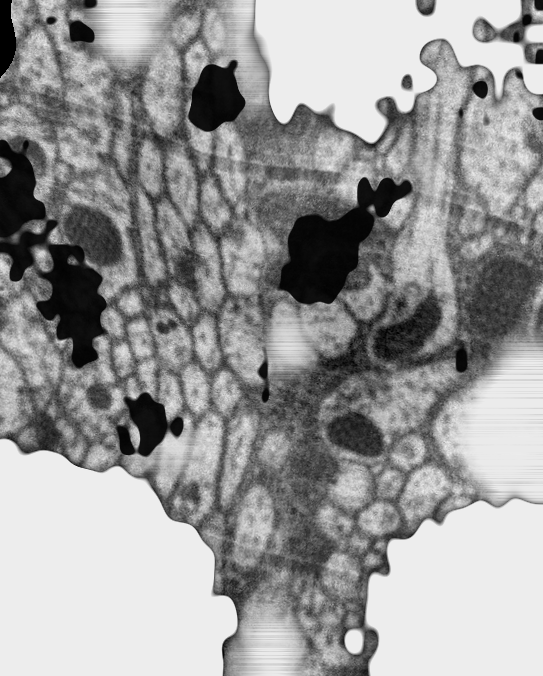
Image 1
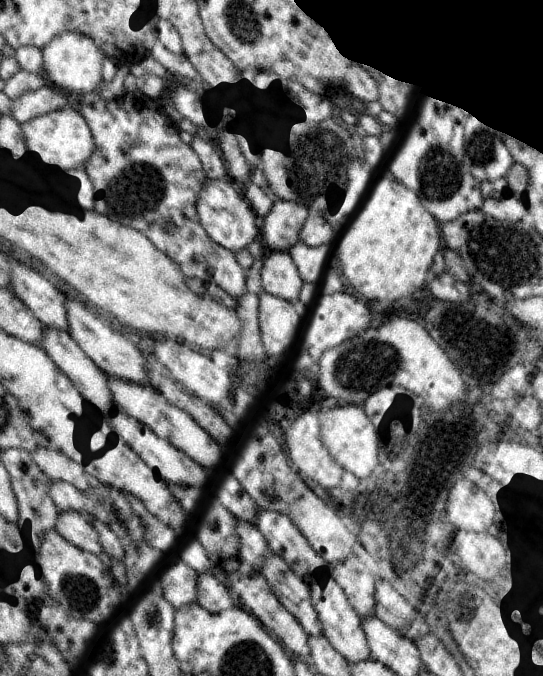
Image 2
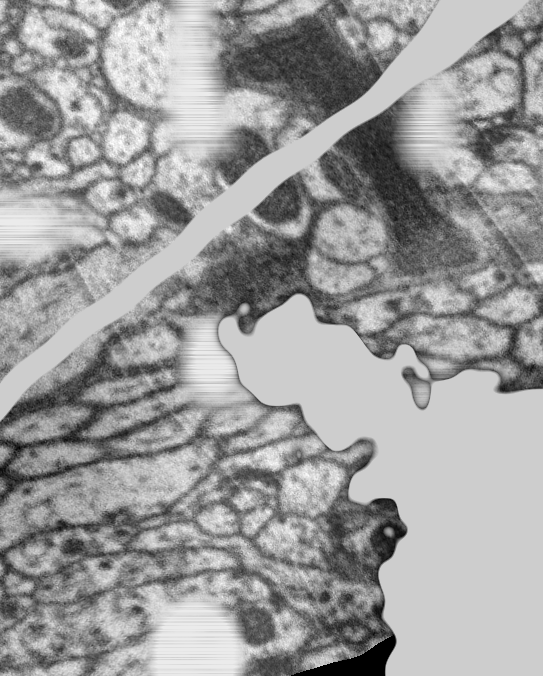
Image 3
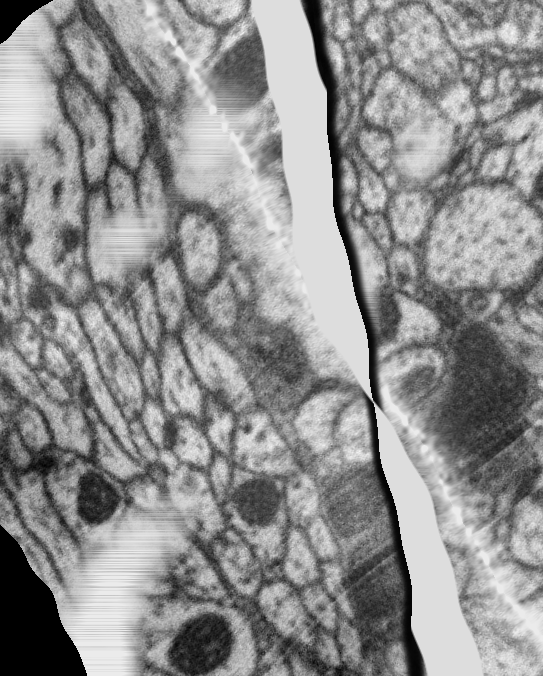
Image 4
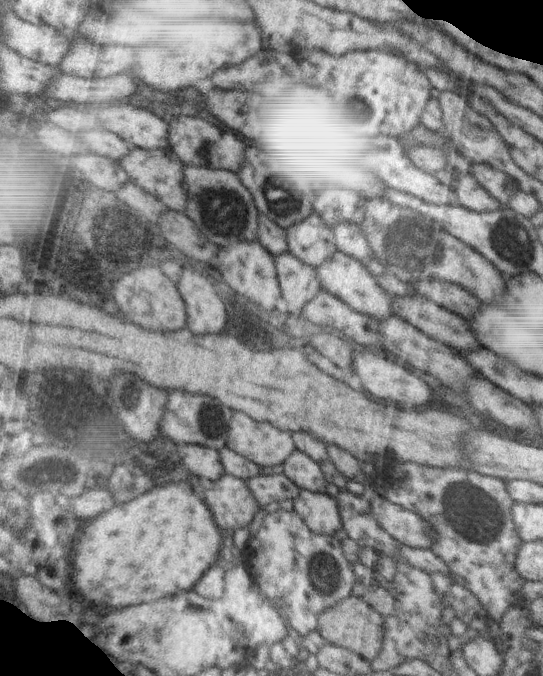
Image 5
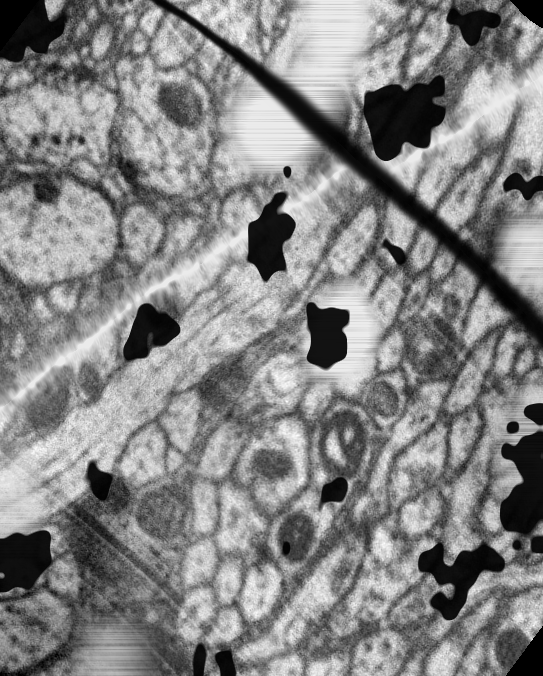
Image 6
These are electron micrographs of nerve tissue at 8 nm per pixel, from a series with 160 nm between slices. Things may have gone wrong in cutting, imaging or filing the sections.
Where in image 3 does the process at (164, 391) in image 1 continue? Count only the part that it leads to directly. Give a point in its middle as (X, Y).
(225, 420)

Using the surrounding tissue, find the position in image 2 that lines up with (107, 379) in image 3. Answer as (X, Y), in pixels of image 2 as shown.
(145, 348)

